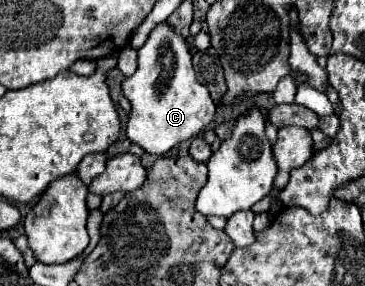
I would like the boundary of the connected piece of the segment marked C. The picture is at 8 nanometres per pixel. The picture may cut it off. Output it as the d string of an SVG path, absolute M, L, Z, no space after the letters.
M163 21L151 31L145 45L137 51L137 69L133 75L125 77L125 81L121 85L123 95L129 99L129 103L133 107L133 111L129 115L129 123L127 123L127 137L133 143L141 145L151 155L163 155L177 143L195 137L211 123L211 119L215 115L215 103L211 101L209 91L197 83L191 59L193 59L193 55L191 55L187 37L177 33L171 23Z

